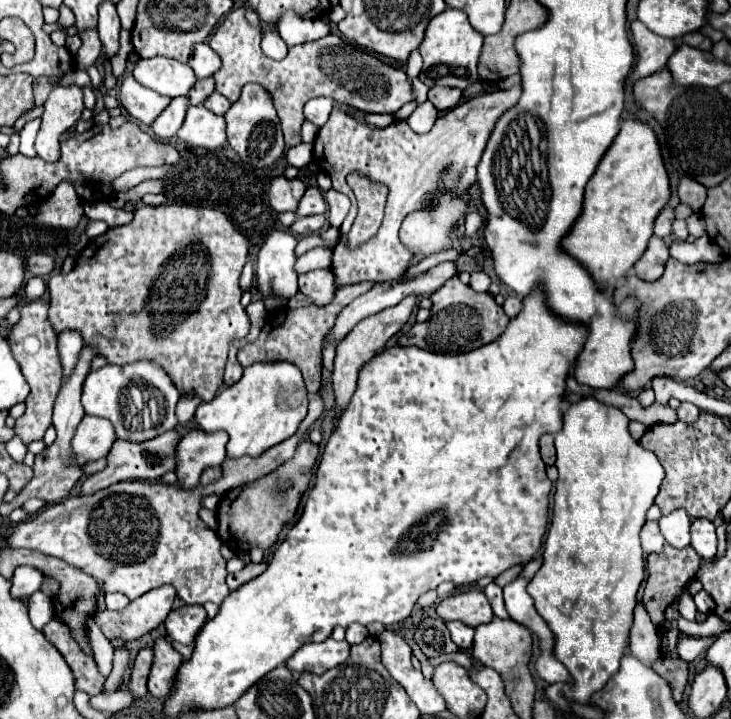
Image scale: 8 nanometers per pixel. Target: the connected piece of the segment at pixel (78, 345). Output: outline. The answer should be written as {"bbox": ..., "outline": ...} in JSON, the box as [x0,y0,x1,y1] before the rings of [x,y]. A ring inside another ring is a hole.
{"bbox":[57,330,83,382],"outline":[[[73,330],[63,332],[57,336],[57,350],[59,350],[59,358],[61,358],[61,366],[63,366],[63,382],[65,382],[71,376],[71,372],[75,370],[77,358],[83,350],[83,340]]]}

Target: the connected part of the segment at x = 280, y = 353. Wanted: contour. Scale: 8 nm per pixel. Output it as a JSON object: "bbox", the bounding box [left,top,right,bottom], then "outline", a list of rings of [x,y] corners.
{"bbox":[237,282,375,388],"outline":[[[361,282],[361,284],[351,284],[351,286],[343,286],[335,292],[333,300],[325,306],[309,306],[309,308],[299,308],[299,310],[291,310],[291,308],[281,308],[275,310],[267,316],[267,322],[261,330],[261,336],[257,342],[247,344],[239,350],[237,360],[239,364],[251,366],[255,362],[291,362],[293,366],[297,366],[303,374],[305,386],[307,388],[319,388],[321,386],[321,344],[323,344],[323,334],[327,334],[327,330],[331,328],[331,322],[335,322],[335,314],[339,314],[339,310],[343,310],[343,306],[347,306],[349,302],[353,302],[357,296],[365,294],[367,290],[371,290],[375,286],[375,282]]]}

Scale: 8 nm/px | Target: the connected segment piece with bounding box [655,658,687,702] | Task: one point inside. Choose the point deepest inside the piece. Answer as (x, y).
(674, 671)

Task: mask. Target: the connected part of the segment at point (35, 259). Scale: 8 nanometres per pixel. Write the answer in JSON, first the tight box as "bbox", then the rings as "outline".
{"bbox":[25,252,53,276],"outline":[[[39,252],[25,258],[25,270],[31,276],[45,276],[53,270],[53,258]]]}

